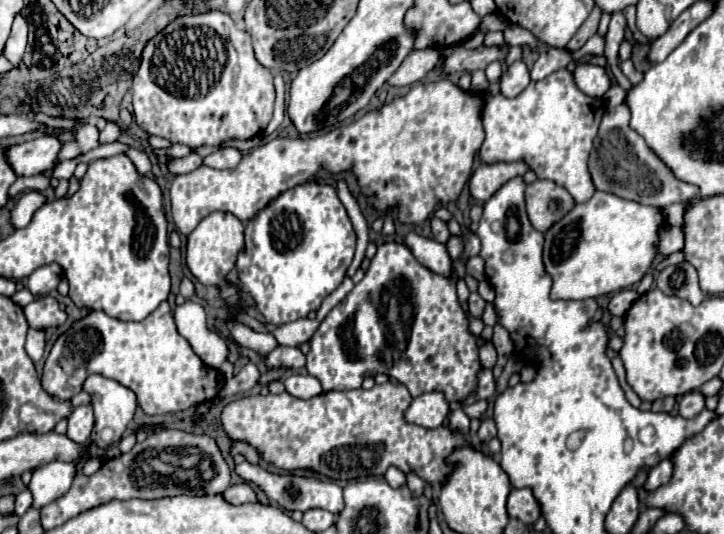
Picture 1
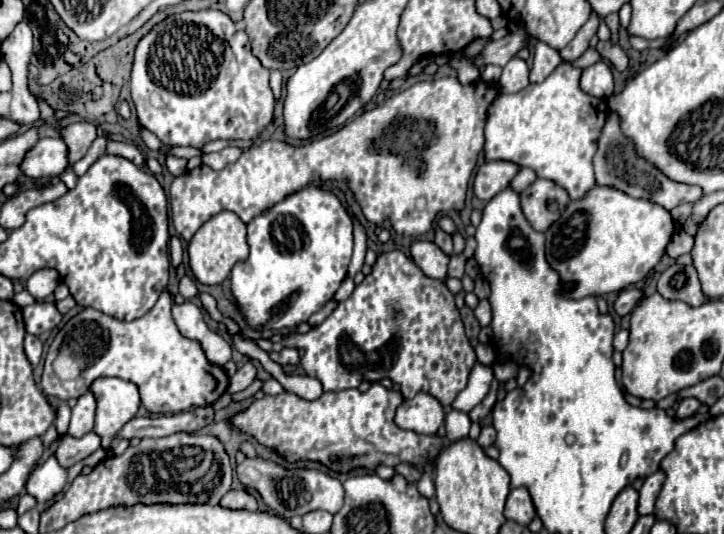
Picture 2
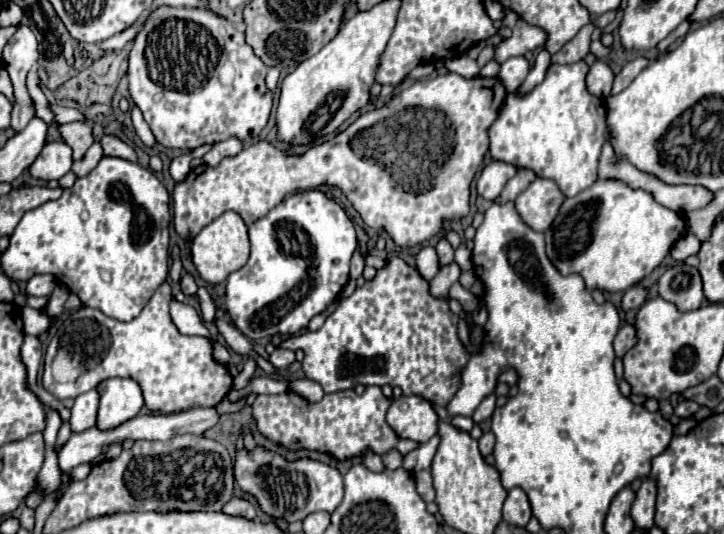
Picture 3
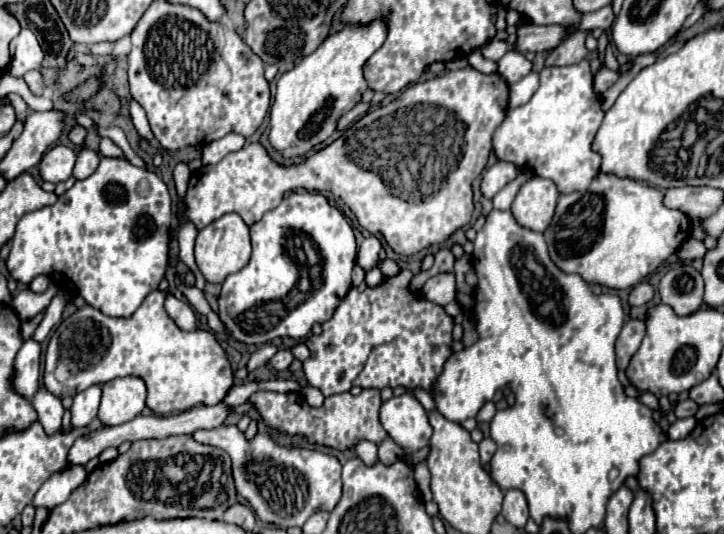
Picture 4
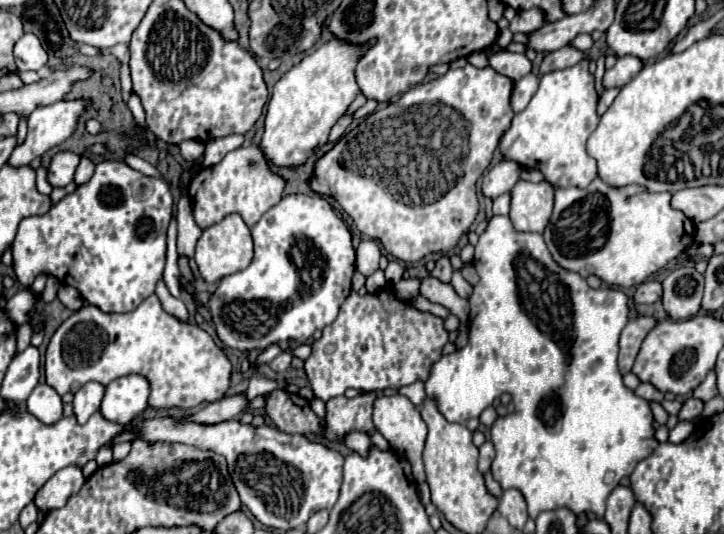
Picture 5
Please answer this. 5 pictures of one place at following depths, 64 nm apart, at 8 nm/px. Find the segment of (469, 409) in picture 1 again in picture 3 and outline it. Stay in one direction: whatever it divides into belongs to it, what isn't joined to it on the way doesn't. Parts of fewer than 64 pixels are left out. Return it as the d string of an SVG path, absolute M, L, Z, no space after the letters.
M490 394L482 400L482 404L476 408L476 412L472 414L472 420L478 424L482 420L486 420L492 412L494 412L494 406L496 406L496 394Z

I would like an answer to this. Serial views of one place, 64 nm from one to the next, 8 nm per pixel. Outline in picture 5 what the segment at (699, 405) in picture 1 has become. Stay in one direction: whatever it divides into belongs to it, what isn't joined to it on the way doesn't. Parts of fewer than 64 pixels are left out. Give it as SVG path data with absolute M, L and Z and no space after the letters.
M688 398L688 400L682 404L682 408L680 408L680 412L678 412L678 418L680 418L680 420L692 420L692 418L696 418L696 416L702 412L702 408L704 408L704 402L700 402L700 400L696 400L696 398Z

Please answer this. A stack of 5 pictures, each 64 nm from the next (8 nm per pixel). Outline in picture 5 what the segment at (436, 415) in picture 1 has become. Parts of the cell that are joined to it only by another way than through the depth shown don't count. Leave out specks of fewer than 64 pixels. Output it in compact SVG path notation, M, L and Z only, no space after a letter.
M400 394L380 396L374 402L372 420L374 420L374 426L380 430L380 434L390 442L392 450L396 450L400 456L408 458L416 482L424 484L426 472L424 472L424 464L422 464L422 450L424 450L424 442L426 442L426 436L428 436L428 426L422 420L420 410L406 396L400 396Z

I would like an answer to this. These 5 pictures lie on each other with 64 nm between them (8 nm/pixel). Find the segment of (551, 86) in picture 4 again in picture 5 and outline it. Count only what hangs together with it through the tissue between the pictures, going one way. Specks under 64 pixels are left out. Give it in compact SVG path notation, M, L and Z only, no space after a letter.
M580 60L576 66L564 70L552 70L540 76L538 92L522 112L514 114L510 128L500 136L498 148L506 160L514 160L522 168L540 170L552 186L586 188L596 178L596 160L586 152L586 140L600 122L596 104L598 104L598 92L594 86L594 76L588 70L588 60Z

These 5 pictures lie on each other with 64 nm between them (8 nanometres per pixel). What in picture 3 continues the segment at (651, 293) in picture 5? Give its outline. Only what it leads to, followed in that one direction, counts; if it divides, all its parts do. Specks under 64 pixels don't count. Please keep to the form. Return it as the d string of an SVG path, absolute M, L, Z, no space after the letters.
M632 286L632 288L628 288L628 290L624 292L624 296L622 296L620 308L622 308L624 312L628 312L628 310L632 310L632 308L640 308L640 306L644 304L644 300L646 300L646 294L648 294L648 290L642 288L642 286Z

